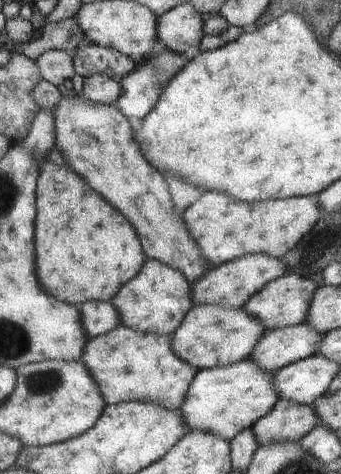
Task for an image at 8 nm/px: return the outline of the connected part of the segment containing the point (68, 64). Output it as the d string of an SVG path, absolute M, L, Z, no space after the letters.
M65 50L46 51L36 61L41 69L43 80L47 80L60 88L65 81L71 81L76 73L74 58Z

